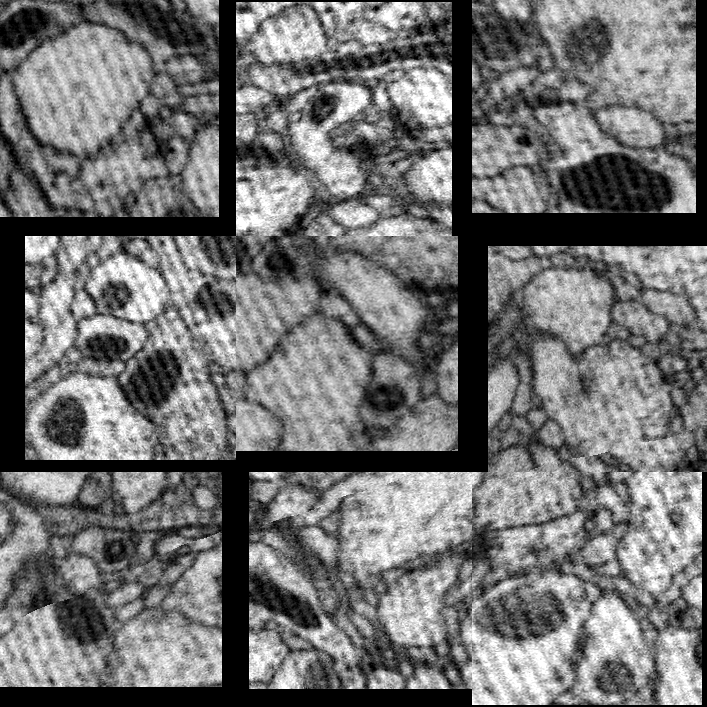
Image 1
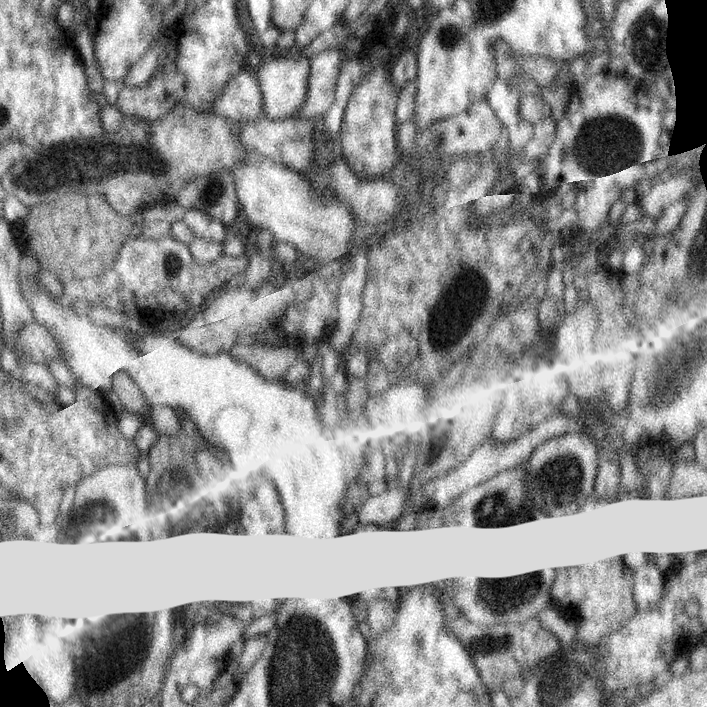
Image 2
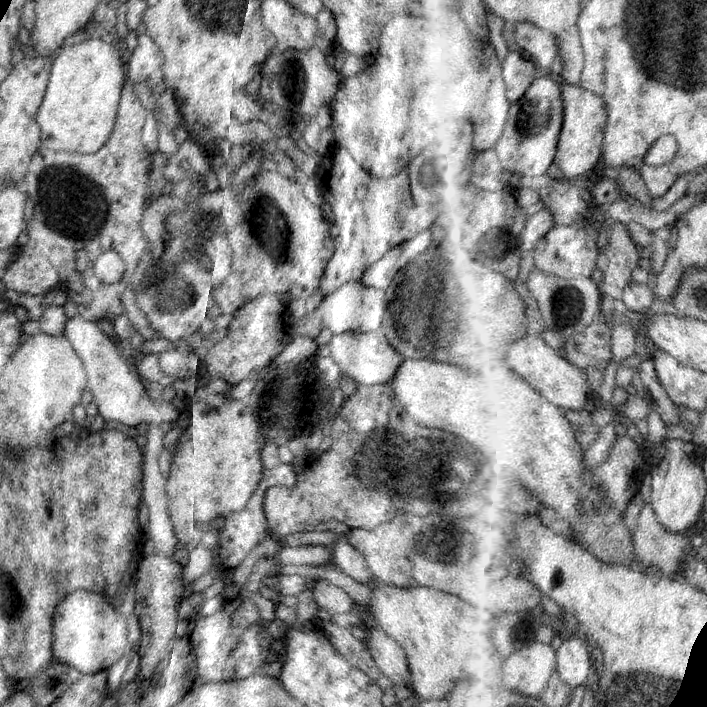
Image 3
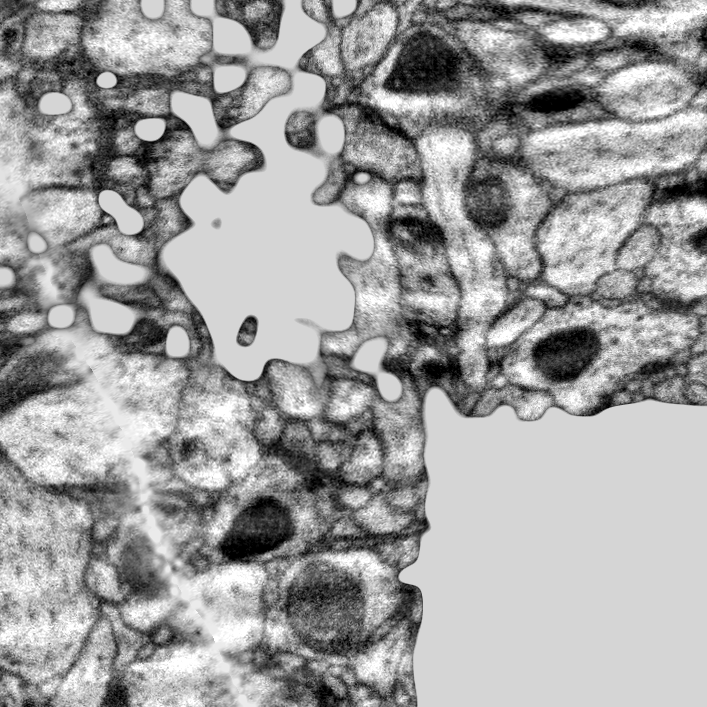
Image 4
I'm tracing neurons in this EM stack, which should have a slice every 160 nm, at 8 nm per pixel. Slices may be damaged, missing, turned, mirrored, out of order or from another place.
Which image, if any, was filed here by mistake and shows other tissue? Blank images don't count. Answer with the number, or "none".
2

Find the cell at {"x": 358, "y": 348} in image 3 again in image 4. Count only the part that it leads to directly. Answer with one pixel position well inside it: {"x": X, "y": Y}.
{"x": 352, "y": 395}

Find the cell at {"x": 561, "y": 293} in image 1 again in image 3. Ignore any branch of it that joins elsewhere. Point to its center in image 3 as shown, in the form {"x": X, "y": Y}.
{"x": 441, "y": 637}

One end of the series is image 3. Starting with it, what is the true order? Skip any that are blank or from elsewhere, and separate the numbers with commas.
3, 4, 1

